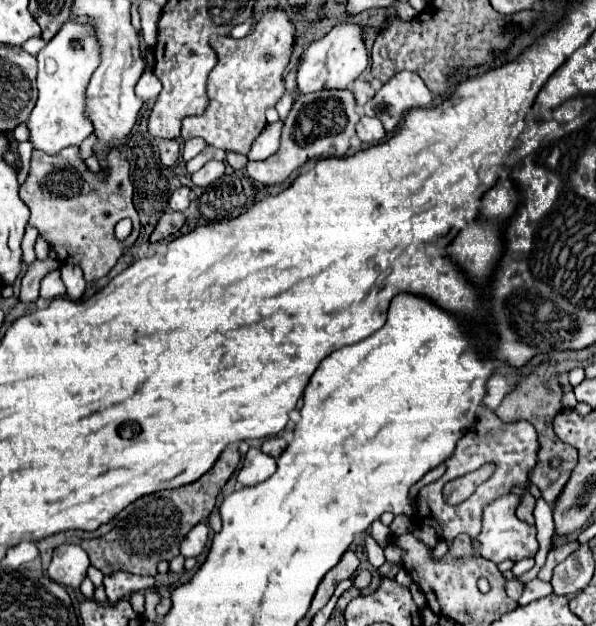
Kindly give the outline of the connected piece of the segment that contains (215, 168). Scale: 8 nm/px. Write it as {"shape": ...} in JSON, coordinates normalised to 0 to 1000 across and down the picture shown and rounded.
{"shape":[[[354,256],[354,259],[347,259],[334,275],[320,278],[320,288],[324,288],[324,294],[331,294],[331,297],[351,297],[351,294],[361,291],[364,284],[371,284],[374,278],[378,278],[378,259]]]}

